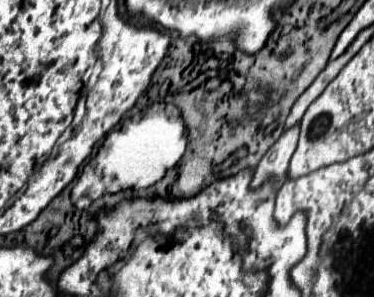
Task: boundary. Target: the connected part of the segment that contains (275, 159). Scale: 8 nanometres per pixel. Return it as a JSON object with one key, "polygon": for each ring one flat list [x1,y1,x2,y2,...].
{"polygon":[[300,122,282,132,282,136,276,140,276,144,270,146,270,150,262,156,260,164,256,166,252,188,260,186,270,176,274,176,278,180,278,188,282,186,282,182,286,180,288,162,298,146,298,136,300,136]]}

